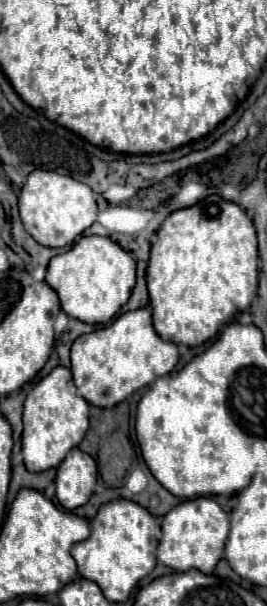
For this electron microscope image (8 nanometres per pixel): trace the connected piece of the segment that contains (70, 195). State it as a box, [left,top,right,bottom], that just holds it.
[18,171,96,247]

